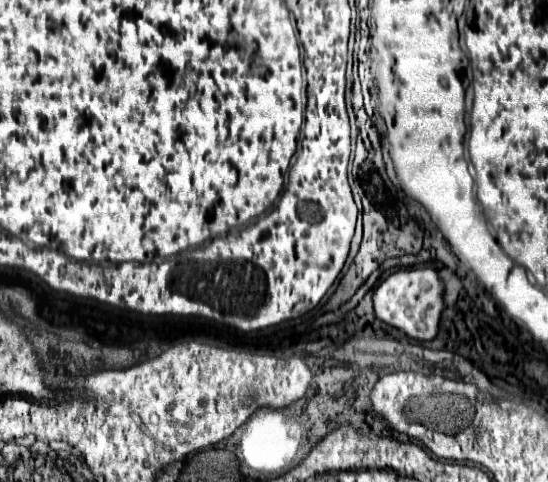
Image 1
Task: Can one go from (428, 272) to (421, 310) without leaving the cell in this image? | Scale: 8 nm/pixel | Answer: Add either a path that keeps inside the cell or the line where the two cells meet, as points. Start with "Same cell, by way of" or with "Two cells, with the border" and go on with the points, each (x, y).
Same cell, by way of (435, 290)

